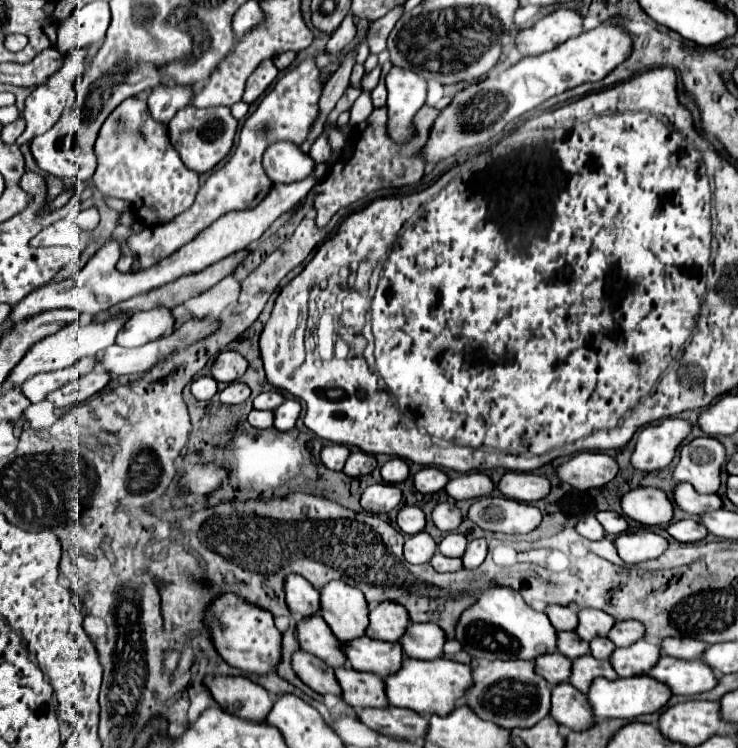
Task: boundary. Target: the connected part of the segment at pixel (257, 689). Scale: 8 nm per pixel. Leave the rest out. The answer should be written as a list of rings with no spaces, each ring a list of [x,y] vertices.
[[[221,676],[207,678],[207,688],[211,690],[215,702],[227,710],[227,714],[245,718],[251,722],[265,722],[273,708],[273,698],[269,692],[243,676]]]

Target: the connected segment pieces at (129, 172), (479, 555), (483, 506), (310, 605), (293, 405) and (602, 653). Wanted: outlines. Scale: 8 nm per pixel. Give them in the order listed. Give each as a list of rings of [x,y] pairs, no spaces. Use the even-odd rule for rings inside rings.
[[[127,98],[103,122],[95,142],[97,170],[93,184],[105,196],[121,198],[131,204],[137,222],[147,228],[161,226],[185,212],[197,196],[199,174],[185,168],[169,140],[169,128],[151,118],[147,102]]]
[[[485,538],[473,540],[473,542],[469,542],[467,552],[463,556],[463,566],[469,568],[469,570],[477,568],[485,560],[485,556],[487,556],[487,542],[485,542]]]
[[[479,498],[469,508],[469,520],[479,528],[503,534],[527,534],[541,524],[541,510],[507,498]]]
[[[291,574],[289,580],[285,580],[285,594],[287,594],[287,606],[295,620],[303,620],[319,614],[321,610],[319,592],[305,578]]]
[[[287,398],[287,402],[283,402],[275,410],[275,428],[281,432],[291,430],[299,418],[299,412],[301,412],[301,404],[295,398]]]
[[[593,638],[593,642],[591,642],[591,656],[601,658],[601,660],[609,660],[615,648],[617,646],[609,638]]]

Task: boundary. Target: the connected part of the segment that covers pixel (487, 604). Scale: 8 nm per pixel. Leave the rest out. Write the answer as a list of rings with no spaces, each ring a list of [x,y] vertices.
[[[511,588],[483,590],[479,602],[461,614],[455,638],[467,654],[485,660],[535,660],[537,656],[557,652],[557,630],[553,630],[547,614],[533,610],[521,594]]]

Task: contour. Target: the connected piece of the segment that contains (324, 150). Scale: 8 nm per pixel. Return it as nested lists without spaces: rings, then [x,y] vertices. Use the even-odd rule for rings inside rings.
[[[321,134],[321,136],[315,140],[315,144],[311,146],[309,156],[311,156],[311,158],[325,158],[325,162],[331,162],[333,152],[331,152],[331,148],[329,148],[329,144],[327,144],[325,134]]]

